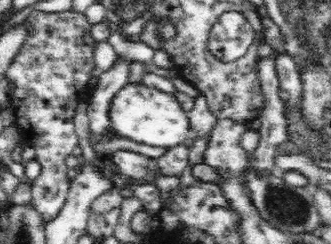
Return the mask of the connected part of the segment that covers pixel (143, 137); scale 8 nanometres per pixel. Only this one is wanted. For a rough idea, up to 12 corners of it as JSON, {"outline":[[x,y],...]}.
{"outline":[[127,82],[109,100],[112,133],[177,146],[190,120],[176,97]]}

